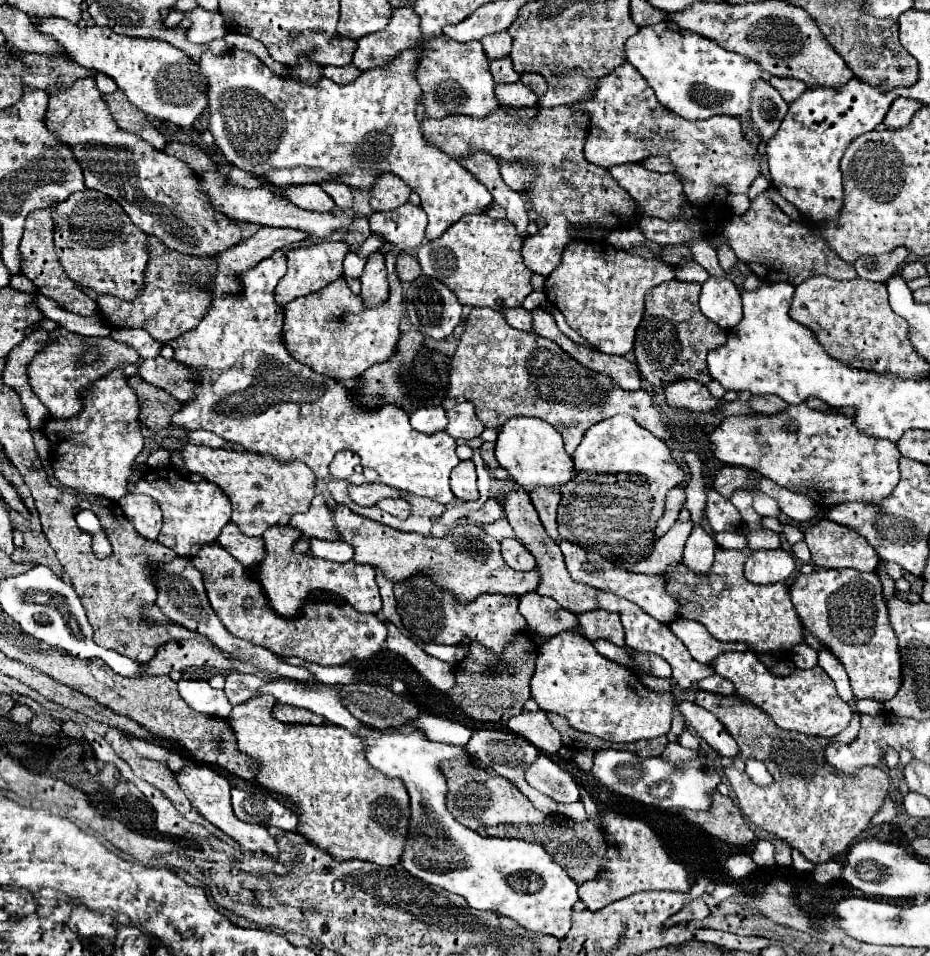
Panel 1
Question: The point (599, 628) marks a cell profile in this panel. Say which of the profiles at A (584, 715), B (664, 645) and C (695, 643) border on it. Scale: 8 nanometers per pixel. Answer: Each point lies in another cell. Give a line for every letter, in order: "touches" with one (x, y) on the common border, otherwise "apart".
A: touches (582, 634)
B: touches (619, 619)
C: apart

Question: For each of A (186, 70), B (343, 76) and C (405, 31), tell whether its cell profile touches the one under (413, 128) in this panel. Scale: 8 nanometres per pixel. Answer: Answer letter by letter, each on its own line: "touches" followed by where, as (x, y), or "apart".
A: touches (207, 83)
B: touches (341, 83)
C: touches (391, 58)

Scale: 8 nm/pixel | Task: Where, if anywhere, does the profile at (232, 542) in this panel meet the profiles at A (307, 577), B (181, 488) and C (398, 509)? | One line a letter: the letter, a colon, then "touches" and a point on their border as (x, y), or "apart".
A: touches (265, 549)
B: touches (223, 528)
C: apart

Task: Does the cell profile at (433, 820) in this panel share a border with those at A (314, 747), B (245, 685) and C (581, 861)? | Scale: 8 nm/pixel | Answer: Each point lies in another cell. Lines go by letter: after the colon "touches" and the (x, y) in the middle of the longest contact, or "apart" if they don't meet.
A: touches (383, 775)
B: touches (265, 684)
C: touches (543, 849)

